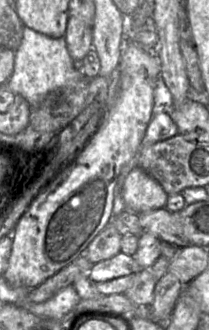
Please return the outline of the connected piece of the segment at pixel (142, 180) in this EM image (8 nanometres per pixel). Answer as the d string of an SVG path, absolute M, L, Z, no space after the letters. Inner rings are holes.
M138 165L125 177L121 192L126 209L138 214L165 207L168 197L162 186Z

